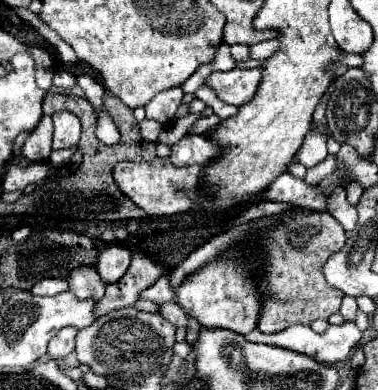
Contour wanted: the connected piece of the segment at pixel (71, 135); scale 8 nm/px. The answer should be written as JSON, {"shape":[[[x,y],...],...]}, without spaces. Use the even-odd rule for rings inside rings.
{"shape":[[[56,112],[54,116],[54,150],[70,148],[80,140],[80,120],[72,112]]]}

